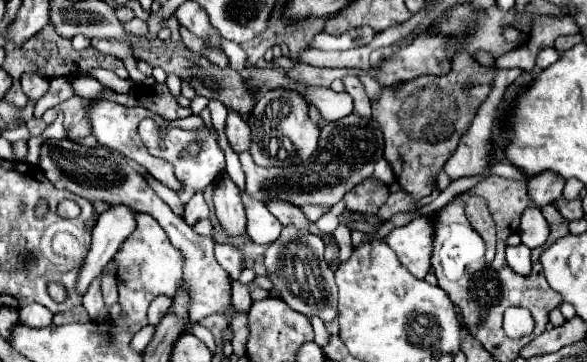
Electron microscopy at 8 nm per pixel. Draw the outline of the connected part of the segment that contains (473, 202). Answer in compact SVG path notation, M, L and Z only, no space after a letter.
M469 197L467 205L465 205L465 215L467 215L469 223L473 225L473 229L483 237L483 241L487 245L485 261L491 263L495 257L495 223L489 215L485 201L481 197Z

